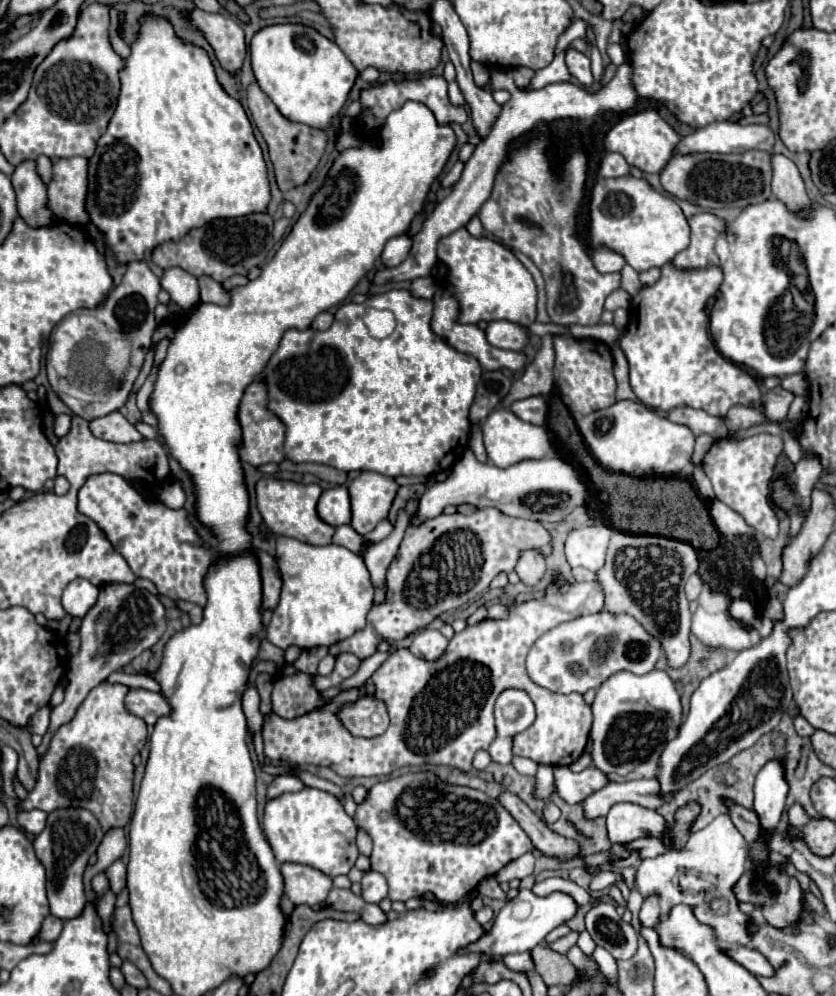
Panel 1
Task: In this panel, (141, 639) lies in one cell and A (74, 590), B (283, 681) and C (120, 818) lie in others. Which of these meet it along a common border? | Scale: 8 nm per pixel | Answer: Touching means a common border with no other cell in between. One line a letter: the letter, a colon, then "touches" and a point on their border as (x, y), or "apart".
A: touches (94, 604)
B: apart
C: touches (71, 717)

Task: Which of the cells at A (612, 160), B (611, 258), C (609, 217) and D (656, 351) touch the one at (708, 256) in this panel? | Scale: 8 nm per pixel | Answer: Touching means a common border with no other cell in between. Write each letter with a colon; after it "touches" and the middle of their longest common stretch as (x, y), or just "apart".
A: apart
B: apart
C: touches (689, 241)
D: touches (693, 267)

